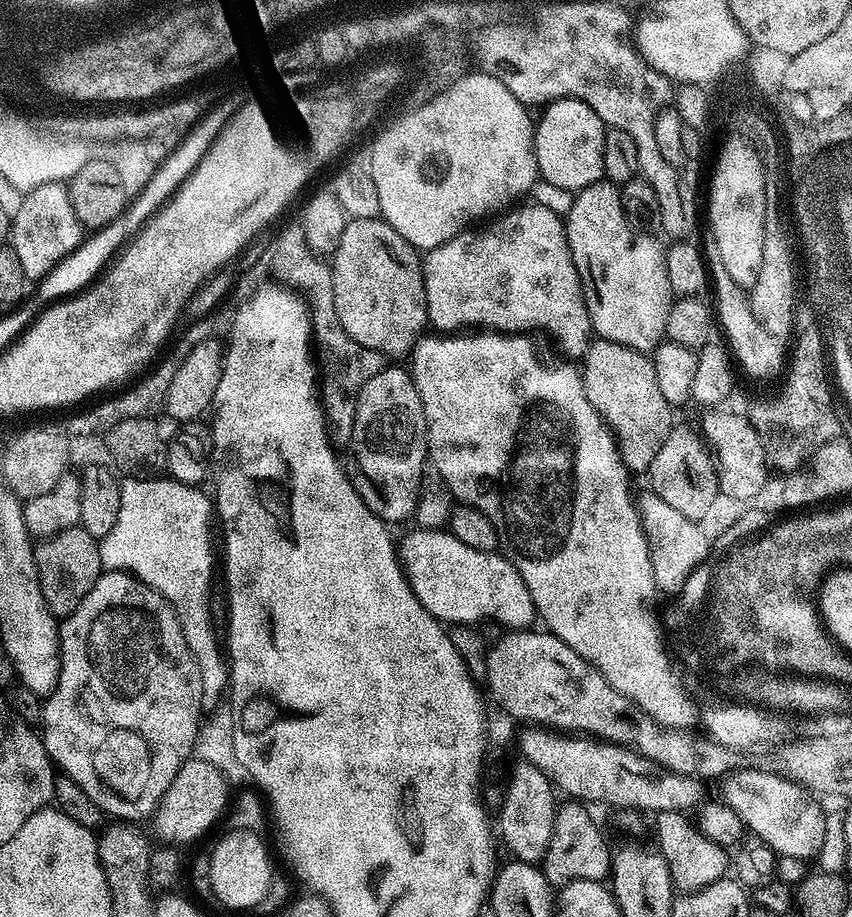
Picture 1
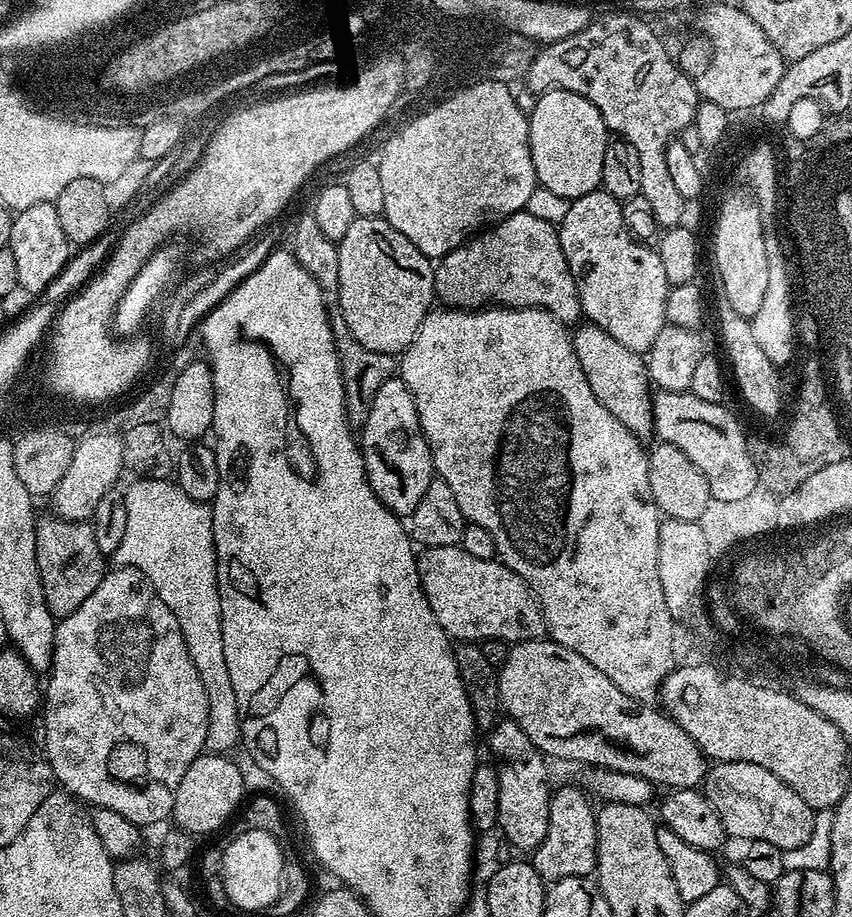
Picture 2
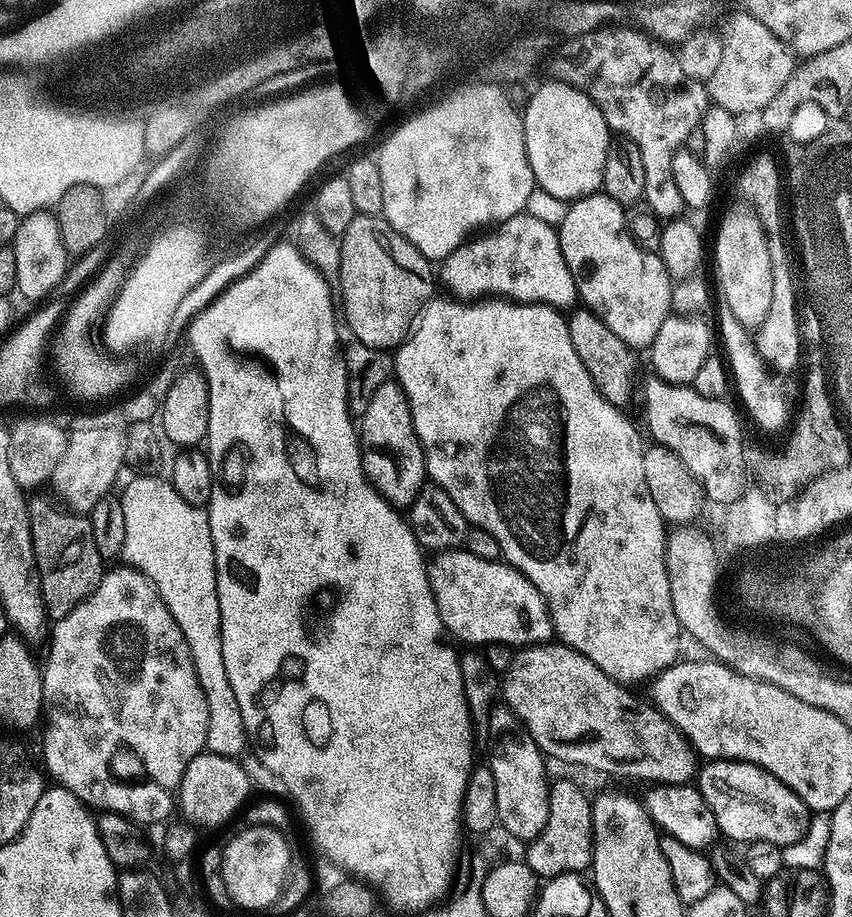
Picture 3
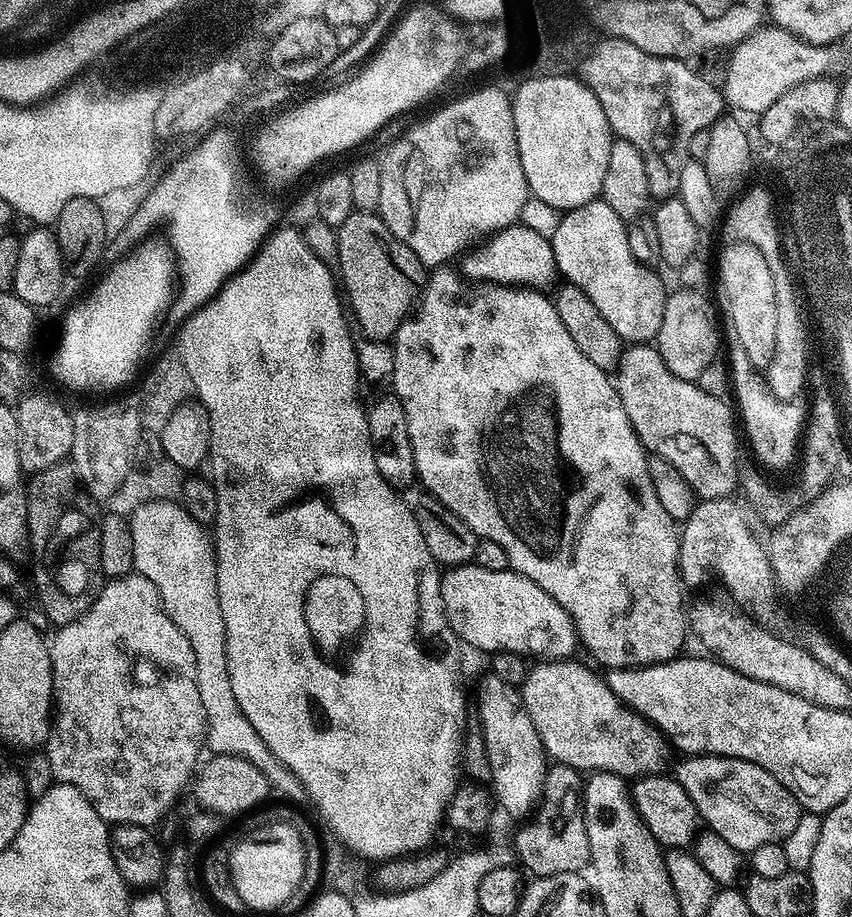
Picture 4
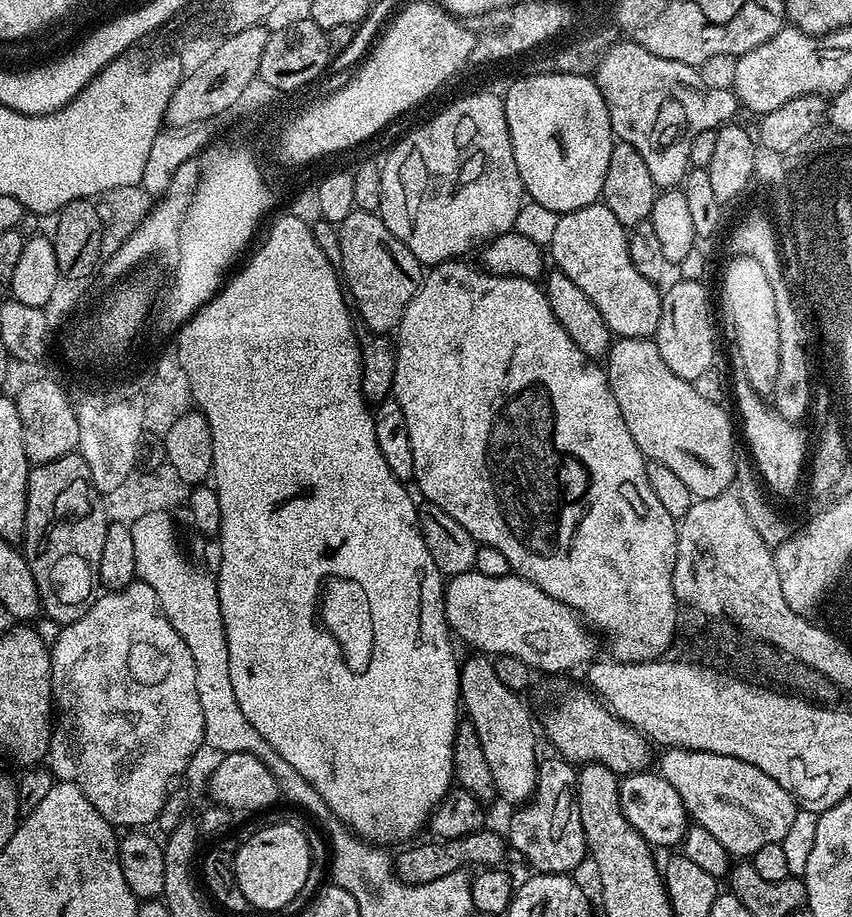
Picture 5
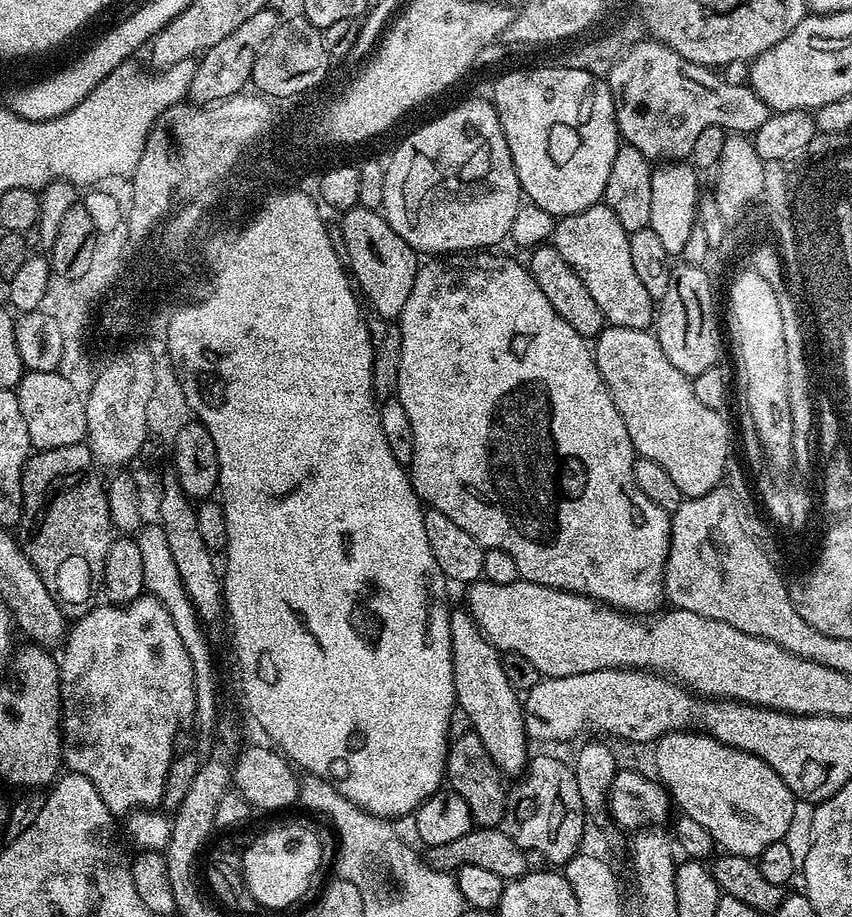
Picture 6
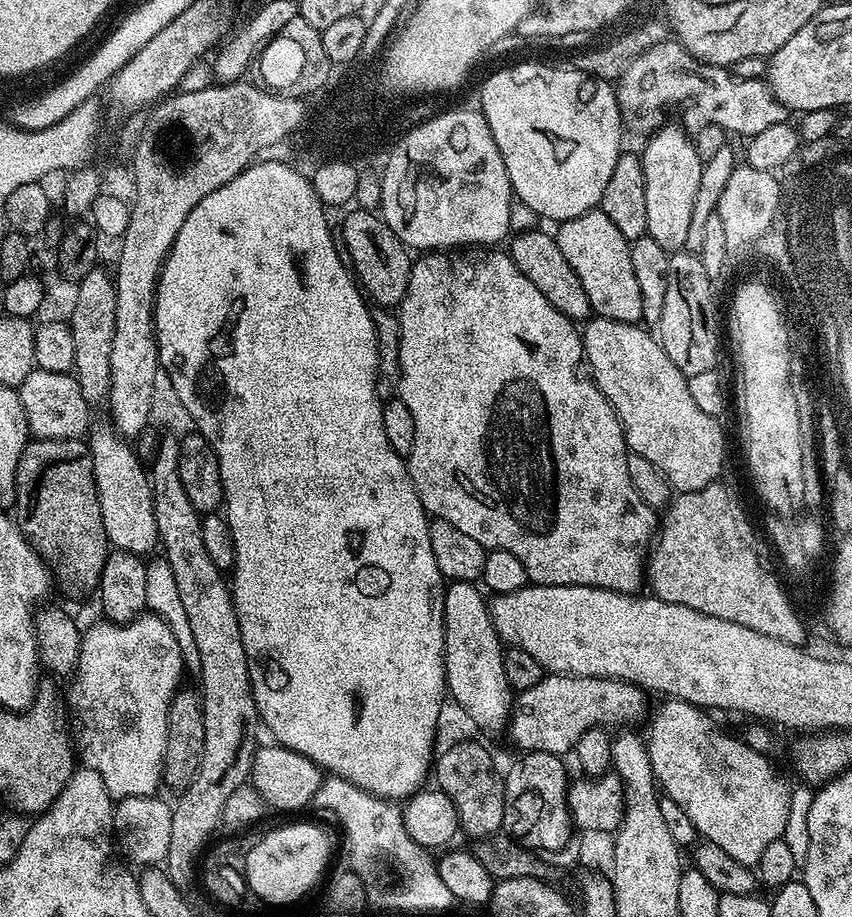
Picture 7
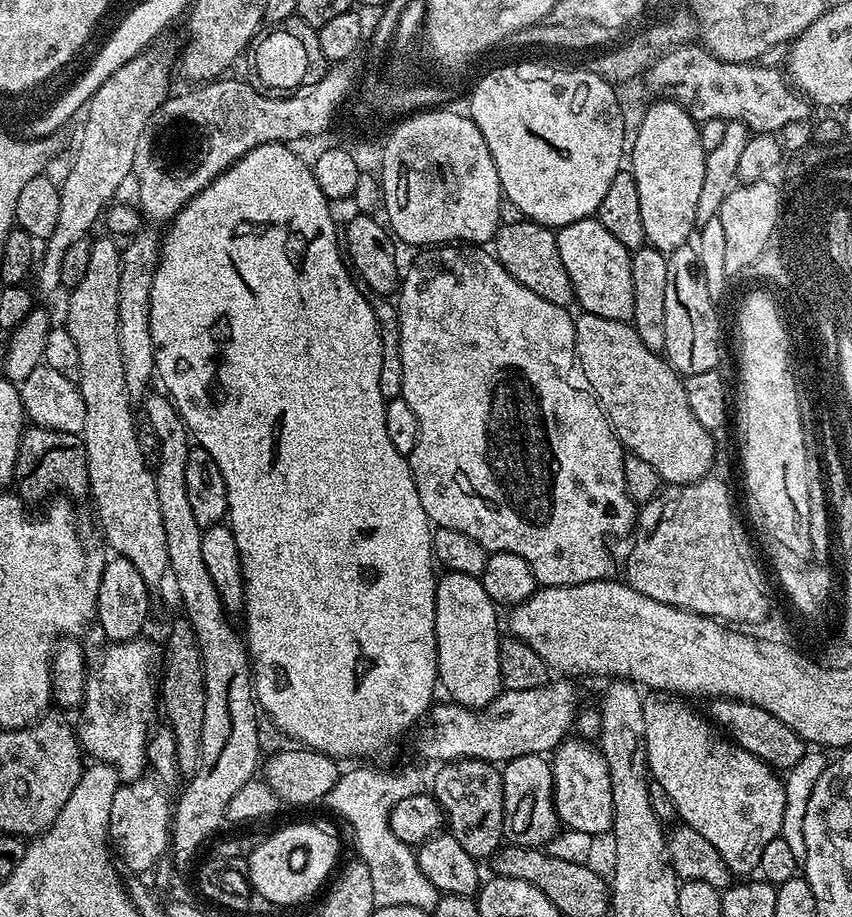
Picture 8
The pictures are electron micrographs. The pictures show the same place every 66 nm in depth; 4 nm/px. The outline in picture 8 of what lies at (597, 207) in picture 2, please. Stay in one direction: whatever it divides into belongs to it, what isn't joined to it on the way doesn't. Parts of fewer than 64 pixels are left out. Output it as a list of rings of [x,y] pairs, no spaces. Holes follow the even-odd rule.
[[[595,218],[570,222],[556,232],[558,254],[562,254],[562,266],[570,274],[575,303],[598,318],[631,321],[634,314],[634,282],[630,279],[632,252],[602,222]]]

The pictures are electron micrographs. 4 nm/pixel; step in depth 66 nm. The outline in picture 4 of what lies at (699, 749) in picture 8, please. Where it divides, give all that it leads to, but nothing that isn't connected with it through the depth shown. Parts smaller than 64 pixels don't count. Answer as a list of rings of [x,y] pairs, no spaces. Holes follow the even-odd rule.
[[[693,756],[684,758],[674,768],[674,778],[690,794],[696,807],[696,815],[704,820],[709,829],[721,835],[740,853],[747,854],[758,850],[758,846],[778,844],[787,838],[798,826],[802,809],[795,800],[762,766],[729,756]]]

